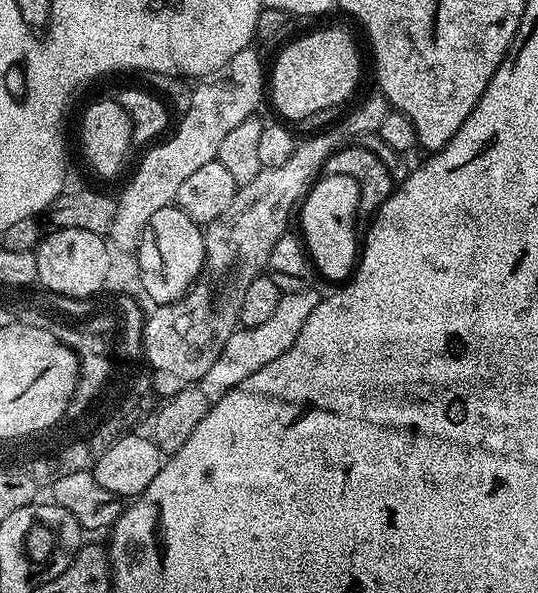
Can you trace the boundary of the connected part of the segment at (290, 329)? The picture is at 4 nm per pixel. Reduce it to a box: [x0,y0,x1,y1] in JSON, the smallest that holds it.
[197,289,319,401]

